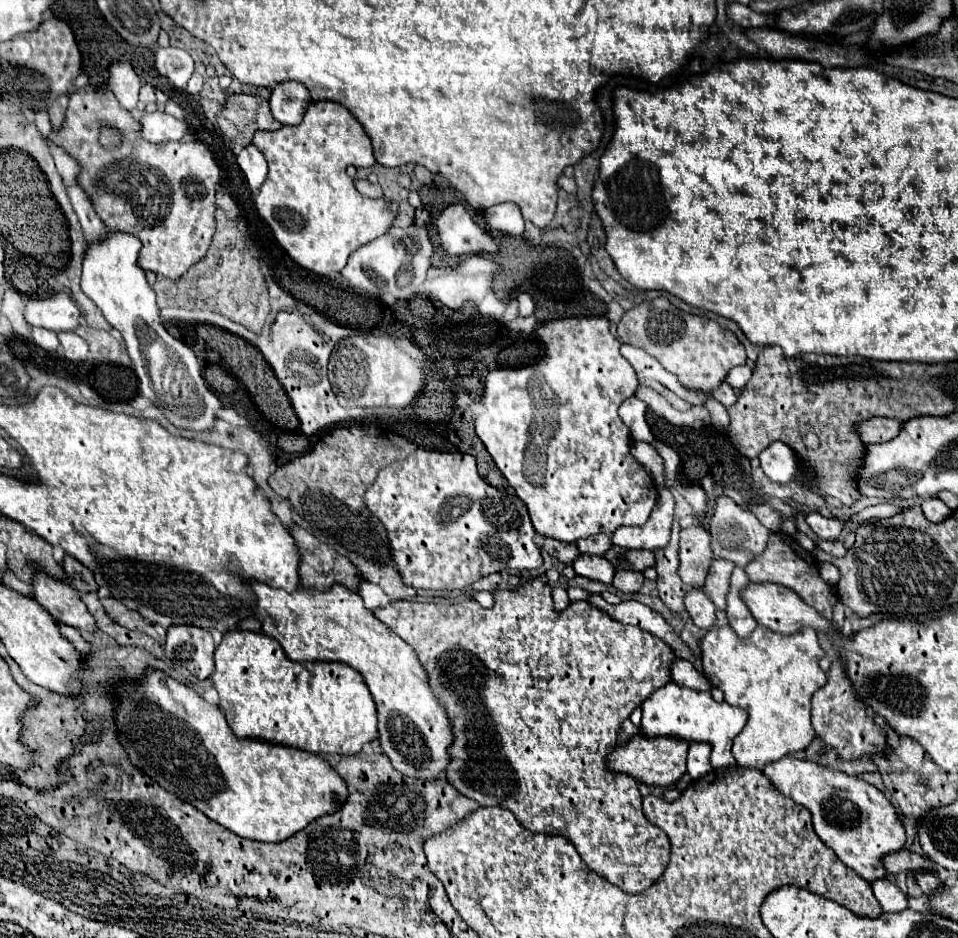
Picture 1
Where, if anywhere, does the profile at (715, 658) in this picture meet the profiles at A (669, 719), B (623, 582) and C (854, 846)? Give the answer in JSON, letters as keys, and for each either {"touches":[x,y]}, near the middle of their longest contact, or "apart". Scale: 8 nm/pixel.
{"A":{"touches":[740,730]},"B":"apart","C":{"touches":[776,760]}}

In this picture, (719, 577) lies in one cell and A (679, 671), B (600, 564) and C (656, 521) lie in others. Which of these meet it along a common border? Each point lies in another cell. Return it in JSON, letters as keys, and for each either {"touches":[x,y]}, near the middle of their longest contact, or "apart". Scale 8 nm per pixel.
{"A":"apart","B":"apart","C":"apart"}

